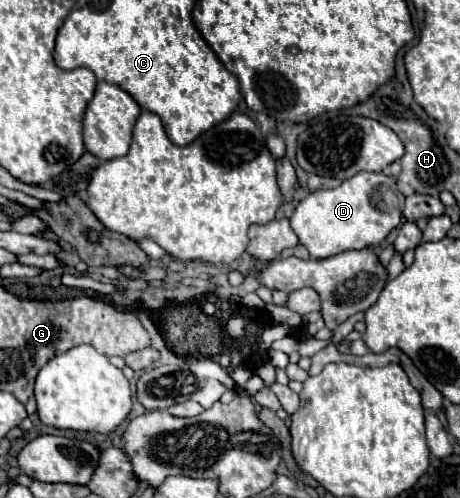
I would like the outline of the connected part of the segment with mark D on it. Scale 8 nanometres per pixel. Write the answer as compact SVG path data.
M361 171L343 181L337 189L311 191L299 201L289 221L311 259L327 259L349 249L377 247L389 231L401 223L403 201L405 197L399 193L393 179L383 173Z

